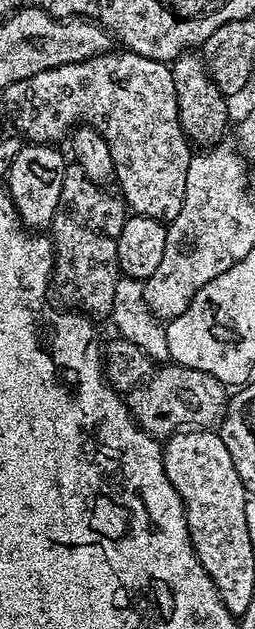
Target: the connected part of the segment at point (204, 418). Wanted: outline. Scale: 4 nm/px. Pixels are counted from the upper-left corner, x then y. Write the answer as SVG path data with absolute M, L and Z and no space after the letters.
M164 363L153 372L148 380L138 387L127 390L126 400L128 410L132 413L136 424L140 425L150 436L157 439L167 439L174 433L186 429L208 429L219 426L224 420L224 411L228 408L229 390L214 375L206 375L206 371L194 371L194 367Z

